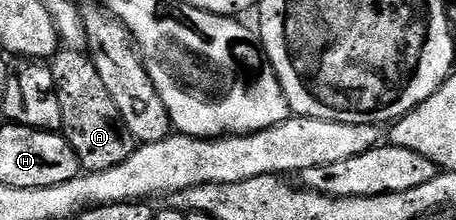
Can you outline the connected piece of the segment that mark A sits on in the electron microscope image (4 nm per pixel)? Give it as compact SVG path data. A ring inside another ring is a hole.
M63 47L50 58L49 64L61 103L61 132L73 147L80 166L87 173L100 173L125 163L125 159L135 152L137 142L129 135L129 127L125 127L125 119L121 119L121 111L117 111L113 95L109 95L105 83L101 83L101 75L97 75L97 67L90 56Z

